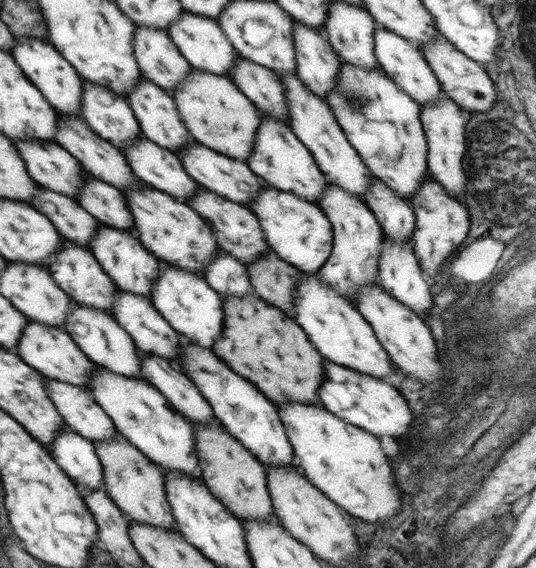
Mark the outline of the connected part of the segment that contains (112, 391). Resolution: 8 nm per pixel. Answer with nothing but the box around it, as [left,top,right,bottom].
[90,365,202,479]

